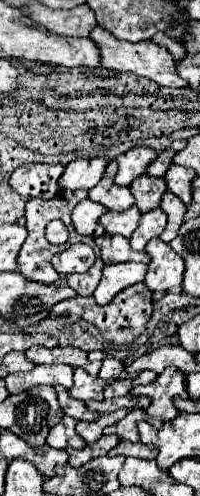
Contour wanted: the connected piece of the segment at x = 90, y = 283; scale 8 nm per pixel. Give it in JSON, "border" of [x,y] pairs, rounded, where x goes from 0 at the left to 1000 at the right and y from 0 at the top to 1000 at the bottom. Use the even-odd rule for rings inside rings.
{"border":[[[500,510],[480,514],[480,530],[470,538],[440,546],[440,550],[360,550],[330,558],[330,571],[390,591],[390,595],[460,595],[470,583],[490,579],[490,567],[500,567],[500,554],[510,554],[510,522],[500,522]]]}

